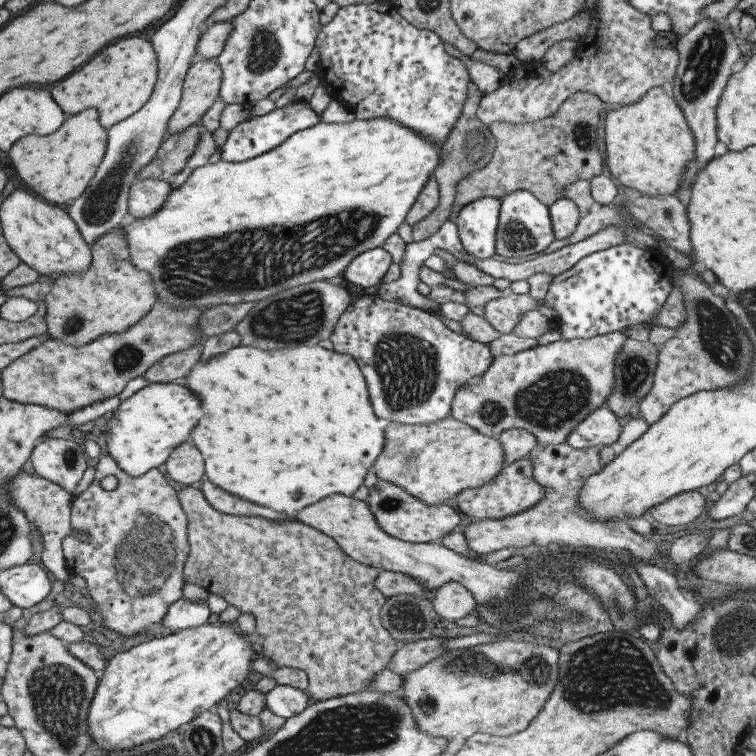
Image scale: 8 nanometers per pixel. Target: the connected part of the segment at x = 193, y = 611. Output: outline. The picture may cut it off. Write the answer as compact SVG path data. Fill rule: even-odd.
M181 597L166 608L159 623L176 633L204 625L209 614L206 604L192 604Z

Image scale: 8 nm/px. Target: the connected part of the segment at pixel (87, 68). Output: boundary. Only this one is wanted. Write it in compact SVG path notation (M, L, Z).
M131 36L105 48L101 56L95 56L79 72L59 80L51 88L51 98L67 116L94 108L98 112L99 124L108 129L137 112L151 96L155 83L156 56L151 43L139 36Z

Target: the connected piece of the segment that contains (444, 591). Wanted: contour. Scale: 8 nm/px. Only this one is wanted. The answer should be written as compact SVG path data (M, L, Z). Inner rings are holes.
M453 581L444 582L431 593L433 610L453 622L456 618L467 616L475 610L476 600L461 584Z

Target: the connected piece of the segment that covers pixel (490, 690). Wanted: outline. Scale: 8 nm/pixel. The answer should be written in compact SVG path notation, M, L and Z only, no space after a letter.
M521 637L452 649L437 655L416 671L405 673L401 677L400 698L410 706L414 726L419 732L430 737L444 738L451 748L459 747L472 734L509 736L525 730L541 710L558 681L558 660L557 647Z

